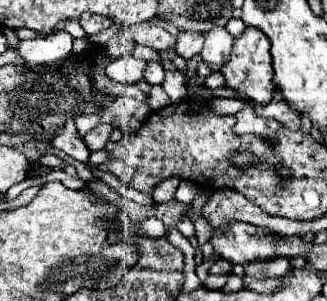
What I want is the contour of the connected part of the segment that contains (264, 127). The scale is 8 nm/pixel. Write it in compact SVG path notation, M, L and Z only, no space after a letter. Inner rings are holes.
M246 105L244 109L240 109L236 113L236 119L238 119L238 123L236 123L234 131L238 135L252 133L252 135L262 135L266 139L274 139L274 135L276 135L274 131L280 129L278 121L274 121L274 119L262 119L260 115L256 115L254 107L250 107L250 105Z

